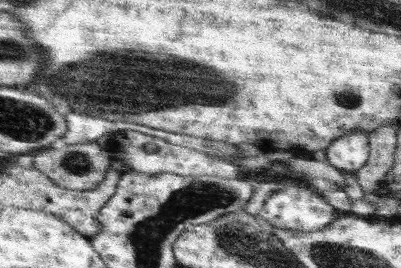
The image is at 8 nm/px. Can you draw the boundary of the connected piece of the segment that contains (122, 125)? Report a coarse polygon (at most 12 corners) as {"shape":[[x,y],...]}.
{"shape":[[65,115],[65,143],[96,142],[127,130],[127,121],[108,121],[95,115]]}

